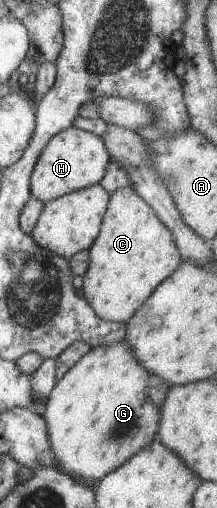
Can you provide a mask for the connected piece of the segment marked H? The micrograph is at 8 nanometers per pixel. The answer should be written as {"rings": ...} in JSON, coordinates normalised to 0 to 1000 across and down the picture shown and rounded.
{"rings":[[[346,246],[276,256],[221,272],[171,309],[134,348],[138,384],[207,402],[281,384],[456,360],[502,315],[461,268],[369,256]]]}

